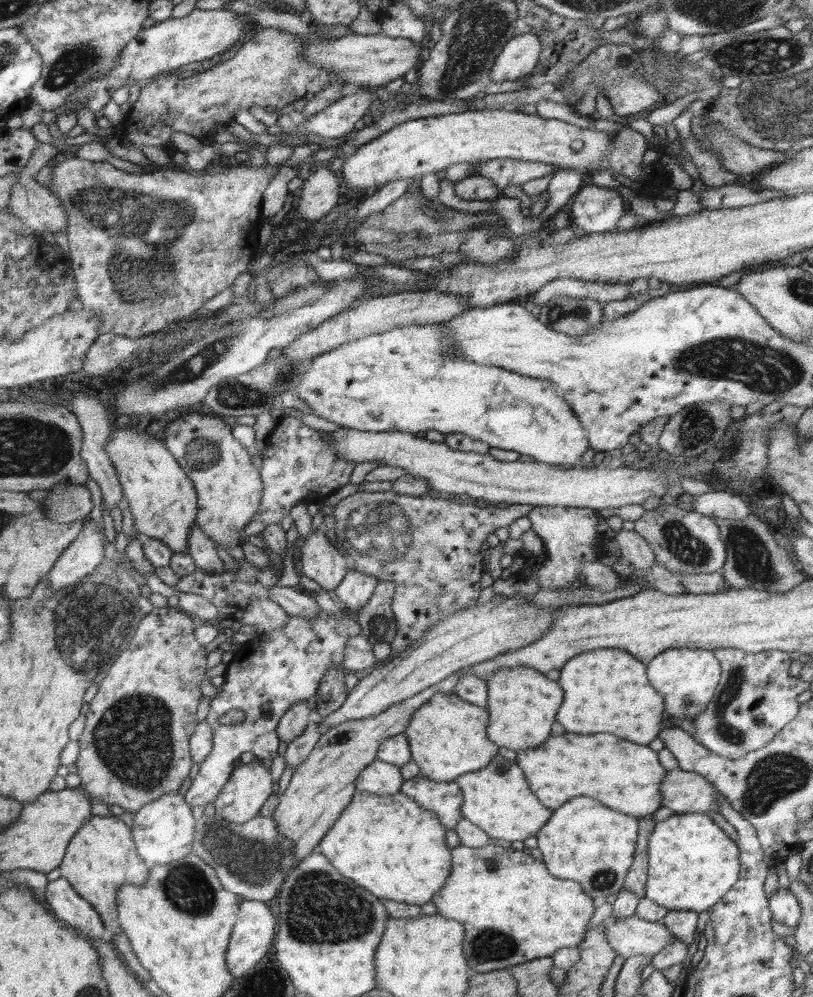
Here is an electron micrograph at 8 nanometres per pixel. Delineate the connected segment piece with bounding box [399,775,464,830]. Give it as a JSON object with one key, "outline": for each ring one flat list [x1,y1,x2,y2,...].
{"outline":[[418,775,406,779,399,791,413,798,422,808,435,812,446,830,453,829,464,819,462,793,454,781,438,782]]}

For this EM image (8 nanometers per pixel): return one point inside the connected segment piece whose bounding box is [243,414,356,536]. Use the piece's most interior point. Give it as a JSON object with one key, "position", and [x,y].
{"position":[298,465]}

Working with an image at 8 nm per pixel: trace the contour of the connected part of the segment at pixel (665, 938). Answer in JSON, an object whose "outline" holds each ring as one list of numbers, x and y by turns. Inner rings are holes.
{"outline":[[636,914,620,920,609,917,602,924,608,944,625,959,632,955,653,957,676,939,662,922,650,922]]}

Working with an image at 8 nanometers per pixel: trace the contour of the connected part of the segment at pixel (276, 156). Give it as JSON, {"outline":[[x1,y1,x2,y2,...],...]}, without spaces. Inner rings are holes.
{"outline":[[274,144,268,146,268,150,266,150,266,160,268,160,266,168,252,167,248,163,240,165,231,162,228,170,224,170,220,174,207,172,189,174,172,166,150,169,145,174,128,174,124,170,114,168,108,162,89,162,89,160,79,157,58,162,52,169,52,181,46,185,46,188,58,197,62,204,62,210,66,212,66,233,71,257,70,269,74,272,74,279,76,279,76,291,78,291,83,308,91,310,101,318,101,328,99,328,101,334,120,333,128,338,138,338,155,333,174,321,180,321,190,316,207,300,232,286,240,274,248,271,250,262,260,253,258,232,261,228,264,190,268,188,268,184,280,168,278,165,284,160,288,160,292,156,293,150,294,147,290,144]]}

